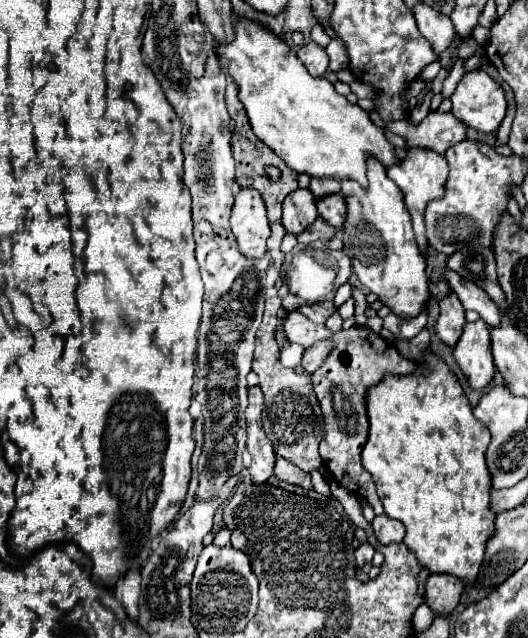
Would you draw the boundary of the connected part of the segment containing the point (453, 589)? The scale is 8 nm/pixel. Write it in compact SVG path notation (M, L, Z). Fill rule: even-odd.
M429 575L425 583L425 595L427 595L427 605L439 615L449 615L463 593L463 583L459 583L457 577L453 575Z

